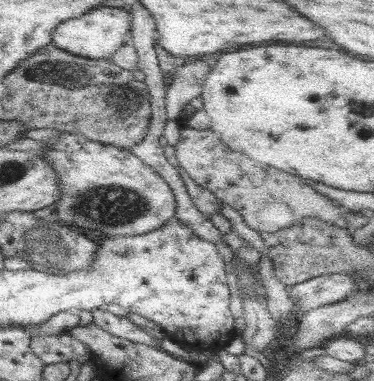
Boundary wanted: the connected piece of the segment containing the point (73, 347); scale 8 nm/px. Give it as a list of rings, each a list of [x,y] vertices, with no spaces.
[[[68,331],[52,337],[31,337],[30,349],[44,365],[72,360],[83,365],[91,363],[92,359],[88,347],[74,339]]]

